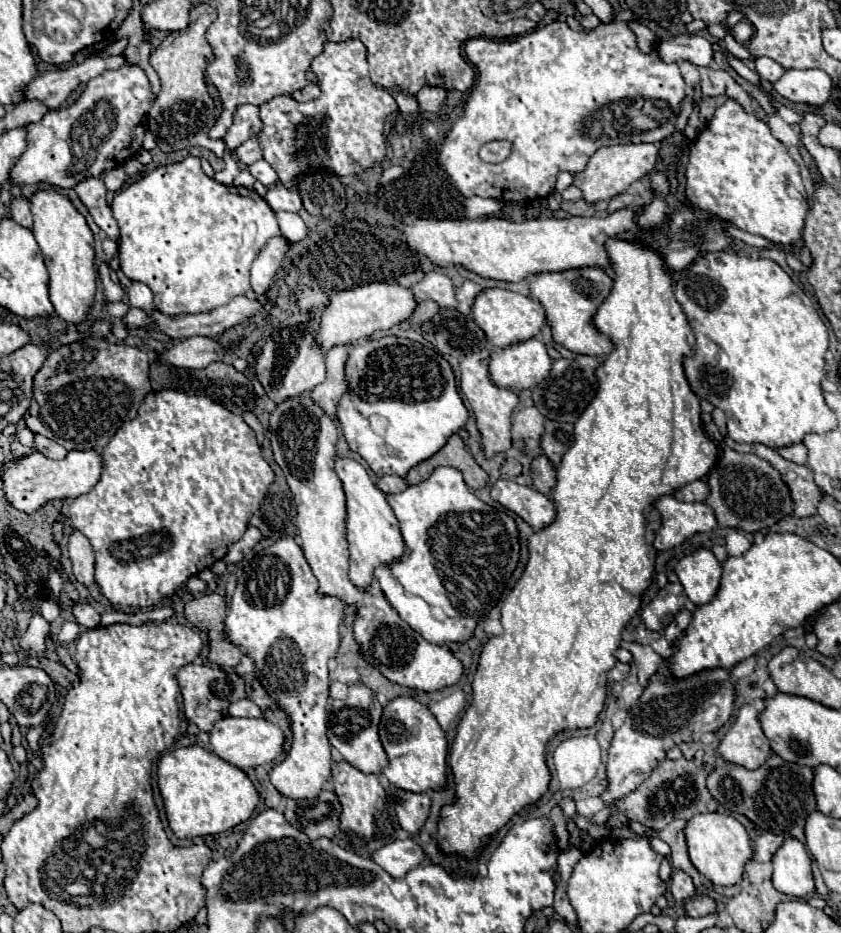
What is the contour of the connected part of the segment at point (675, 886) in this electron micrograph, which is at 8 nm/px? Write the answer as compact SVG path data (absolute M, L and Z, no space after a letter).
M674 871L672 881L670 881L670 891L676 901L688 901L690 897L694 897L696 887L694 887L690 875L686 875L684 871Z

